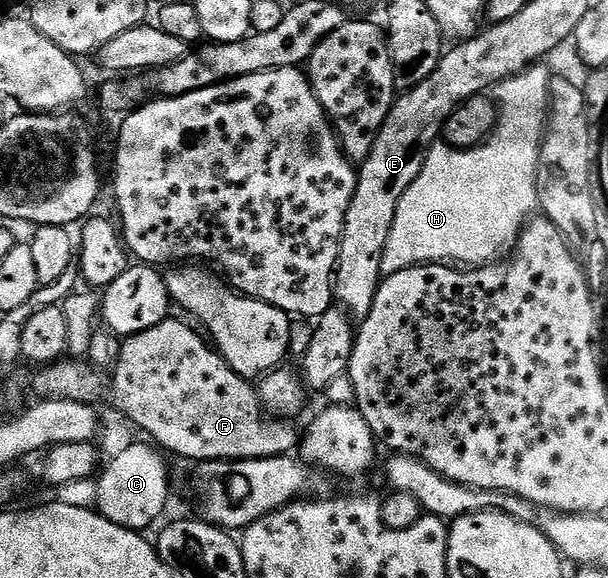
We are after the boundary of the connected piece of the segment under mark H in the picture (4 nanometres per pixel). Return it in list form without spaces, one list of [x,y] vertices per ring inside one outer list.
[[[535,65],[521,75],[514,75],[497,84],[498,125],[482,146],[460,151],[439,141],[426,152],[420,177],[416,177],[416,181],[408,185],[408,193],[400,197],[396,221],[392,221],[392,233],[388,233],[388,245],[384,245],[383,276],[428,263],[489,265],[513,252],[522,228],[539,210],[538,169],[542,157],[542,137],[546,133],[551,82],[552,75],[542,65]]]

